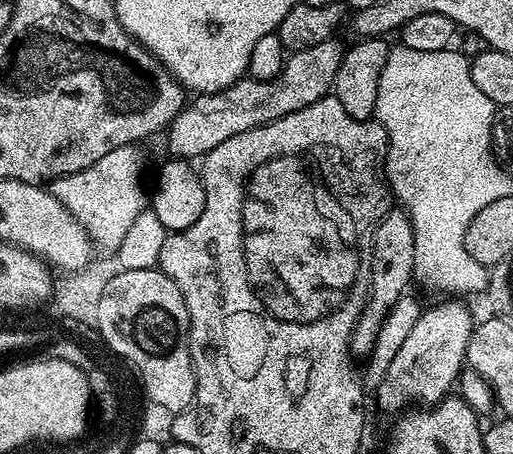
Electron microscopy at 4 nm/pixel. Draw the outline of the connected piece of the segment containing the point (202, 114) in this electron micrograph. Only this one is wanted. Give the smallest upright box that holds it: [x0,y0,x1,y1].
[166,37,344,160]

